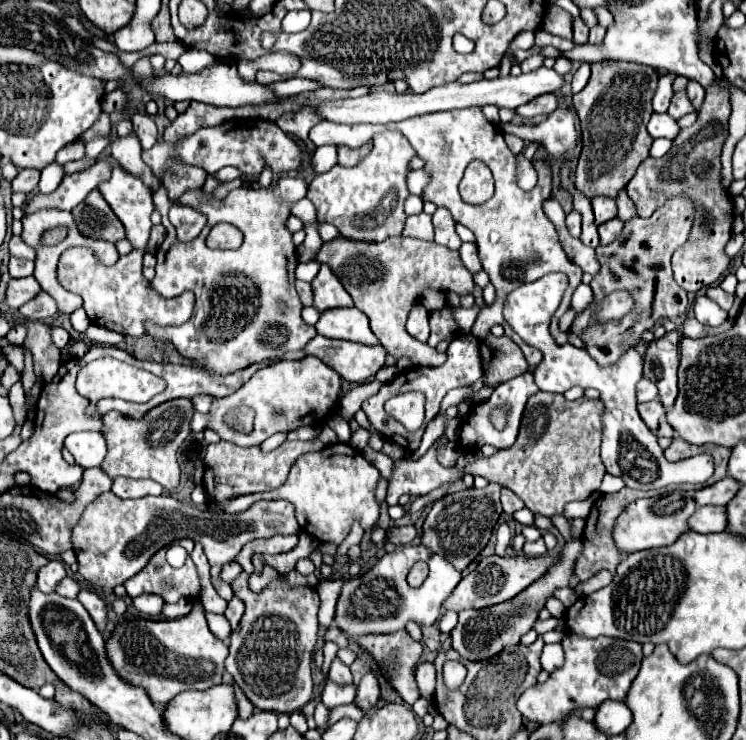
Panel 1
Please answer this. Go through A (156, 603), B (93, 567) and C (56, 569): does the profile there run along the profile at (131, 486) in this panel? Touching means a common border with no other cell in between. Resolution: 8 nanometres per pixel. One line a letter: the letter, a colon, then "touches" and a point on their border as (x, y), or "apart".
A: apart
B: touches (133, 497)
C: apart

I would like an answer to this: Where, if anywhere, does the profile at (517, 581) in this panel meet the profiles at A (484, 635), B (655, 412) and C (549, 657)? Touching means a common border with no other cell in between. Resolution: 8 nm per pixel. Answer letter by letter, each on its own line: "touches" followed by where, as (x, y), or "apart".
A: touches (516, 594)
B: apart
C: apart

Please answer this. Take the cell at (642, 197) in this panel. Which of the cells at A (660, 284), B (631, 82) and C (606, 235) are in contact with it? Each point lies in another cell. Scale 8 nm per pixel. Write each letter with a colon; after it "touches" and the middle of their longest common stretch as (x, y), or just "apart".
A: touches (687, 239)
B: touches (635, 173)
C: apart

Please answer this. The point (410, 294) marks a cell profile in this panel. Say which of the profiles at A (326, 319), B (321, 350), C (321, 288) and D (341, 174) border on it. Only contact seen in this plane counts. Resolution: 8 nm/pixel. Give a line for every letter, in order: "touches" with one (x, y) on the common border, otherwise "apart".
A: touches (368, 323)
B: touches (384, 347)
C: touches (340, 281)
D: touches (369, 241)

